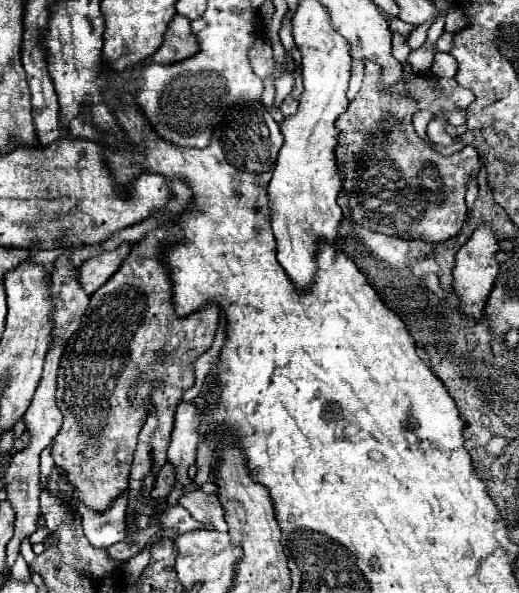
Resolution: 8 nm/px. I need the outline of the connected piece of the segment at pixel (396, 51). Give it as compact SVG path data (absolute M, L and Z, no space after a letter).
M392 32L392 53L400 62L405 62L409 53L412 51L407 40L400 34Z

